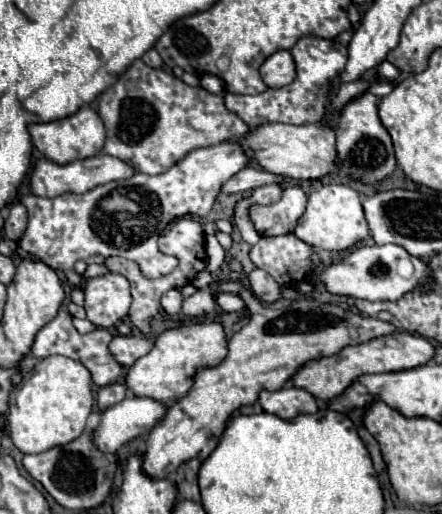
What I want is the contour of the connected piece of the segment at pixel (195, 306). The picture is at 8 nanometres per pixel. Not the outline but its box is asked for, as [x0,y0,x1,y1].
[184,289,216,319]

